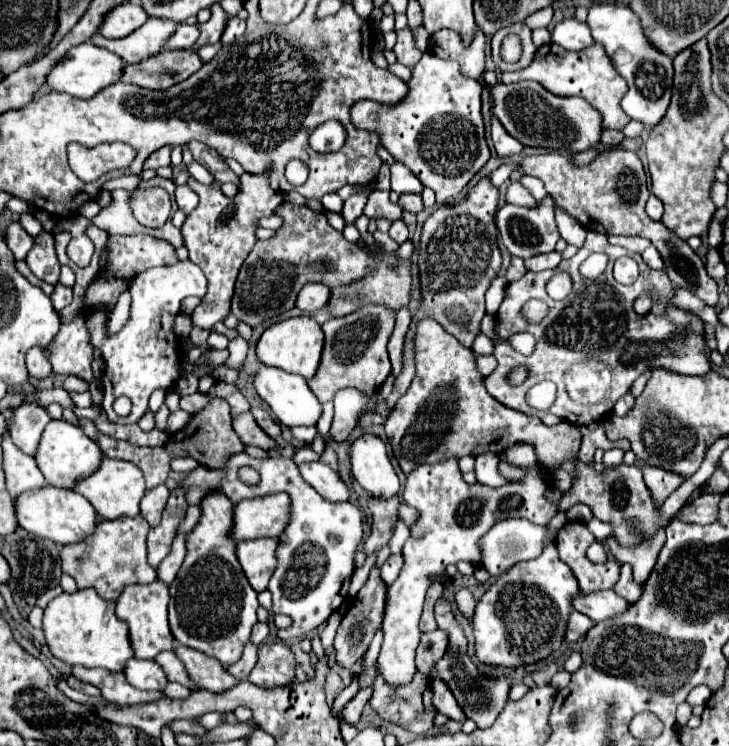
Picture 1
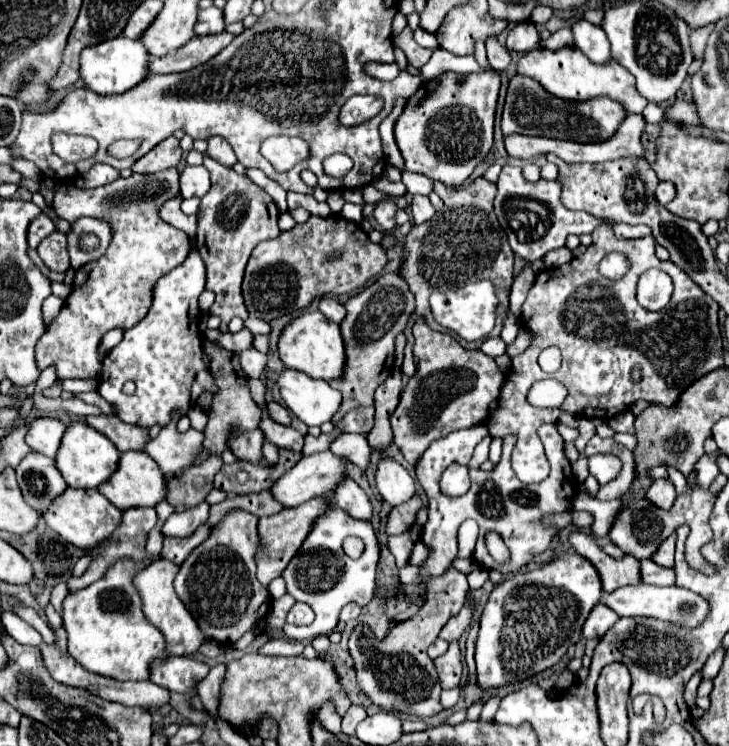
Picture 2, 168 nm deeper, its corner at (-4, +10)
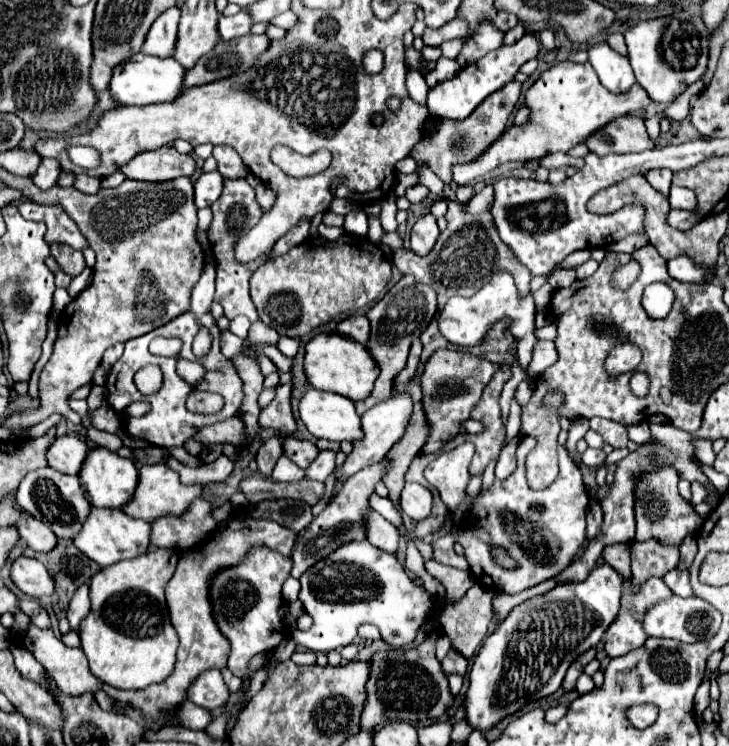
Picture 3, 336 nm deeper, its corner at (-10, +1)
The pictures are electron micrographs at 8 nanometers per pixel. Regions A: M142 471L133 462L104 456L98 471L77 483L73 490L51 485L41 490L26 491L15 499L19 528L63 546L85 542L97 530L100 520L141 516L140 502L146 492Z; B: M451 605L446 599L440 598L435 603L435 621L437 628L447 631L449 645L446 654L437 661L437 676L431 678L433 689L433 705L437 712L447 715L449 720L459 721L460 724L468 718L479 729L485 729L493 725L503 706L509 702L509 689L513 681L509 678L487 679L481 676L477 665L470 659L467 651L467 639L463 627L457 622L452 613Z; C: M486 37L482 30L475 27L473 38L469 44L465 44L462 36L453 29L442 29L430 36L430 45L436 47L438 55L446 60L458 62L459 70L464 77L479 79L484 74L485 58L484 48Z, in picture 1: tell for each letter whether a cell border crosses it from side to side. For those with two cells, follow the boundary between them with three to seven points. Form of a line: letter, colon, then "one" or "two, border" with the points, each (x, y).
A: two, border (73, 490), (79, 492), (93, 506), (100, 519)
B: two, border (438, 677), (450, 689), (467, 717)
C: one

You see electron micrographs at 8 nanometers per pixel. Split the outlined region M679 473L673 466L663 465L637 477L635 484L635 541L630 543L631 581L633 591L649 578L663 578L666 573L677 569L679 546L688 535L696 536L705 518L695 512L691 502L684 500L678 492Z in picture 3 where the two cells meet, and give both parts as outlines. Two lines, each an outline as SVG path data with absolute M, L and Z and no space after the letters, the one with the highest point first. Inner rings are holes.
M663 465L637 477L635 484L635 541L656 539L663 545L679 548L688 535L696 536L705 518L695 512L691 502L684 500L678 492L679 473L673 466Z
M656 539L632 541L631 550L631 581L633 591L638 591L641 584L649 578L663 578L666 573L677 569L679 549L663 545Z

